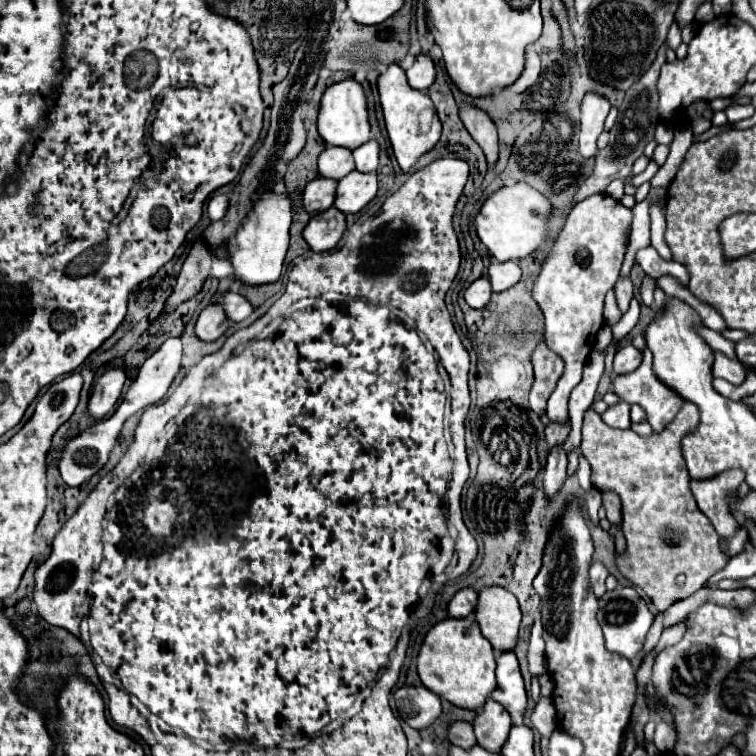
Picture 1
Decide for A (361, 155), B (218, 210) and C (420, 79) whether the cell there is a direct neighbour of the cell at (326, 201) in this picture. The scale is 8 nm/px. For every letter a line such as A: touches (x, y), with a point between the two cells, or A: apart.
A: apart
B: apart
C: apart

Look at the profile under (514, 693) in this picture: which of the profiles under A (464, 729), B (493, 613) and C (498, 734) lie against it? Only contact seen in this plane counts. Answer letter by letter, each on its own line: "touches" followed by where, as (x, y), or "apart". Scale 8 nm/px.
A: apart
B: touches (504, 652)
C: touches (501, 706)

